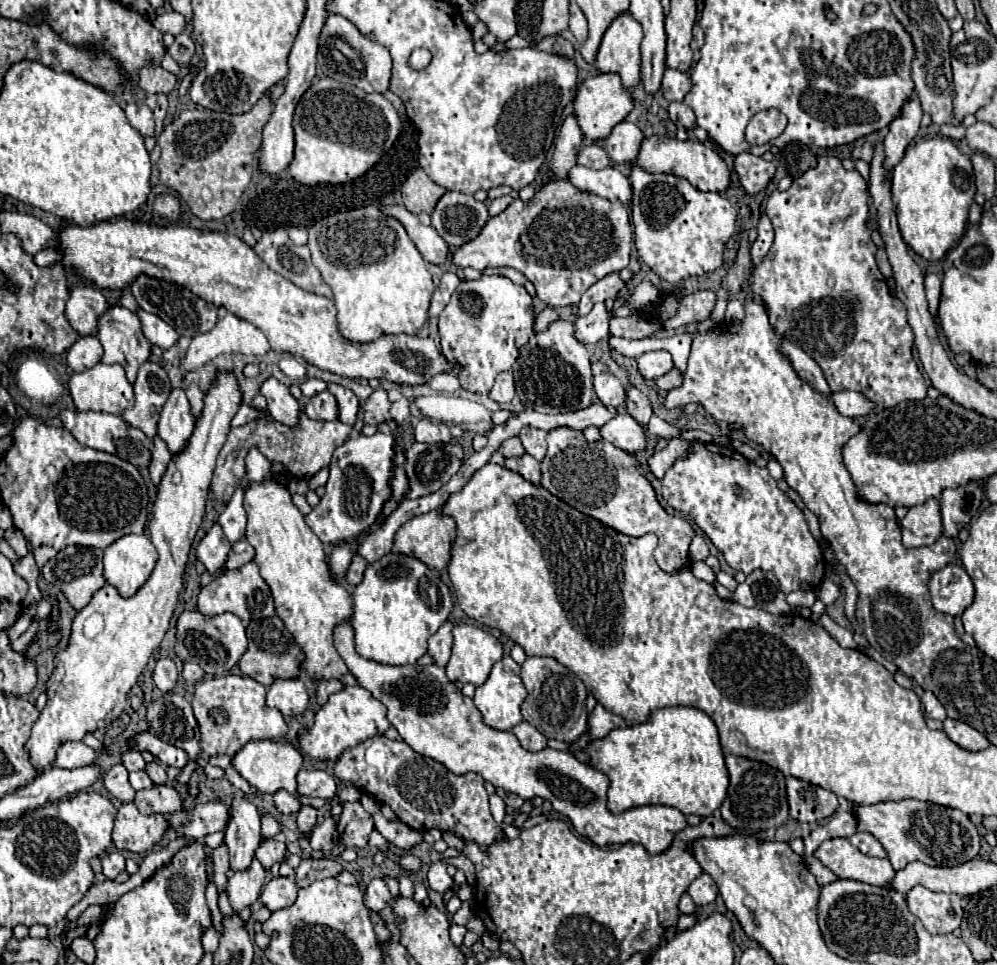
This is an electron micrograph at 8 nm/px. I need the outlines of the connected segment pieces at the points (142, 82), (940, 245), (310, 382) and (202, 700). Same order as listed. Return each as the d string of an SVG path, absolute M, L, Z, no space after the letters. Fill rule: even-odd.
M146 65L140 70L138 84L142 90L149 94L168 94L176 83L177 77L162 67ZM168 75L172 79L168 79Z
M928 139L906 149L902 161L892 169L892 201L906 245L928 261L942 259L964 235L974 193L972 163L950 139Z
M308 379L300 386L305 397L311 398L314 395L327 389L327 383L320 379Z
M246 675L206 677L198 681L192 695L192 709L200 727L200 749L208 757L234 757L250 741L278 739L288 731L282 713L266 705L266 687Z

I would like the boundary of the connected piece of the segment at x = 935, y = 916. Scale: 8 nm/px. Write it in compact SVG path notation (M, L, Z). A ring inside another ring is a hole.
M914 887L908 895L908 909L916 915L928 933L952 933L960 927L964 911L956 893L936 893L926 887Z

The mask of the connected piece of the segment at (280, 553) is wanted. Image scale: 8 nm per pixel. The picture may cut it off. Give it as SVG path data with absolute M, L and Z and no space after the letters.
M270 477L252 481L244 493L244 509L248 513L246 541L256 551L254 561L272 591L276 615L306 653L306 675L314 679L338 679L348 673L348 669L332 645L332 629L340 621L352 617L352 595L330 577L324 561L326 551L304 523L304 515L292 503L286 485Z

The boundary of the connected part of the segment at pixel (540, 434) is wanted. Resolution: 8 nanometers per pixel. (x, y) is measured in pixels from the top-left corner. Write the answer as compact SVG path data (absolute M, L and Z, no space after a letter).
M524 427L518 437L520 437L528 455L532 455L538 461L544 459L544 455L546 455L546 431L534 429L534 427Z

